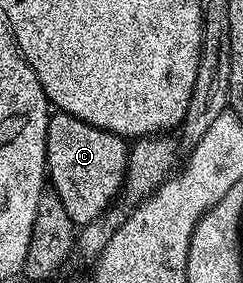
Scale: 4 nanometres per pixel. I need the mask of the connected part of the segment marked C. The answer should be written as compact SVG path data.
M54 111L47 126L45 163L52 191L63 202L74 225L99 218L118 197L128 166L129 148L120 136L99 130L66 112Z

